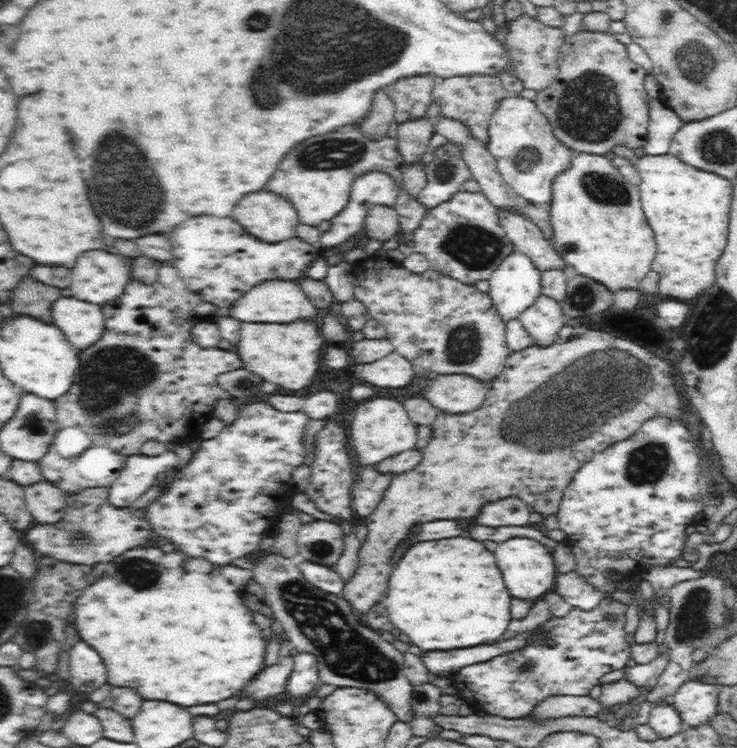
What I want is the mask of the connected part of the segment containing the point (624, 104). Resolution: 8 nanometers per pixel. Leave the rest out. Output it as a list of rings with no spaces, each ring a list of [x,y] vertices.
[[[581,30],[569,37],[559,49],[559,72],[556,81],[548,88],[537,92],[536,108],[544,113],[552,127],[552,135],[565,147],[577,153],[605,156],[614,146],[622,144],[628,148],[645,147],[648,138],[650,97],[644,88],[647,72],[628,58],[627,45],[607,31]]]

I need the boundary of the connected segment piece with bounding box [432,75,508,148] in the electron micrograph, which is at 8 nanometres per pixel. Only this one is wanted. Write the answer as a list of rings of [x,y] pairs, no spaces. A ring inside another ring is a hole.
[[[496,75],[453,76],[447,79],[436,79],[434,85],[432,100],[440,104],[440,117],[464,124],[472,133],[472,137],[487,148],[493,112],[496,112],[500,101],[508,97],[502,89],[501,80]]]

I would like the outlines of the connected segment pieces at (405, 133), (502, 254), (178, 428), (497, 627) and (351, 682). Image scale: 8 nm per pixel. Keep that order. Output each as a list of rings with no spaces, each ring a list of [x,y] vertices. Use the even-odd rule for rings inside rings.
[[[426,116],[398,125],[397,147],[404,165],[421,164],[420,157],[429,150],[434,133],[435,127]]]
[[[465,190],[429,209],[413,232],[411,242],[414,253],[424,255],[430,263],[430,269],[467,286],[476,286],[480,280],[489,280],[492,272],[514,251],[512,241],[500,224],[499,210],[482,192]]]
[[[172,262],[160,264],[157,269],[156,284],[147,286],[140,281],[130,280],[124,295],[115,303],[102,306],[106,317],[103,338],[94,346],[80,352],[80,370],[74,376],[74,384],[70,390],[56,402],[58,428],[78,426],[92,440],[90,448],[84,450],[84,464],[68,464],[68,456],[60,450],[48,450],[38,461],[44,481],[58,487],[65,495],[76,495],[87,488],[109,487],[119,477],[126,457],[138,455],[138,450],[146,440],[159,440],[168,443],[196,444],[200,440],[201,428],[208,424],[213,416],[214,403],[218,399],[231,398],[228,391],[222,389],[217,381],[219,374],[243,368],[244,362],[233,348],[221,345],[217,348],[200,348],[191,339],[190,332],[196,323],[212,319],[220,311],[212,304],[203,302],[190,292]],[[127,415],[138,415],[140,423],[119,435],[102,433],[102,426],[109,421],[122,419]]]
[[[450,538],[418,542],[404,554],[404,558],[398,562],[396,570],[390,576],[384,606],[390,616],[389,622],[408,636],[408,643],[418,646],[422,652],[430,652],[470,648],[494,642],[506,632],[506,626],[510,622],[512,599],[502,582],[502,572],[494,562],[494,554],[486,550],[484,544],[468,538]]]
[[[256,553],[252,563],[253,581],[264,590],[265,606],[280,621],[283,638],[299,653],[316,657],[320,684],[372,691],[388,705],[398,721],[412,720],[413,684],[404,676],[402,652],[363,623],[342,596],[328,594],[306,582],[292,560],[276,553]]]

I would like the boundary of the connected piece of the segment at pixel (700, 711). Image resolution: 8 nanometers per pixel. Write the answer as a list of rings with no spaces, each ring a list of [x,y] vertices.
[[[692,678],[678,686],[672,694],[672,708],[678,711],[682,722],[688,727],[710,724],[709,720],[716,715],[718,688],[719,685]]]

